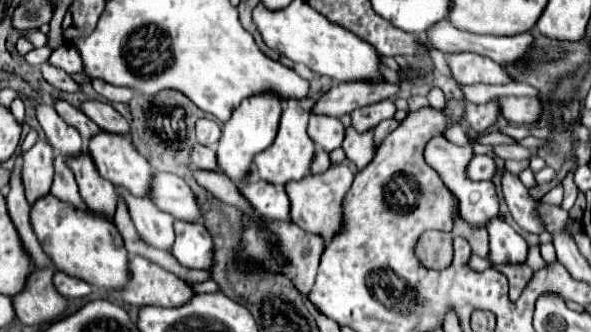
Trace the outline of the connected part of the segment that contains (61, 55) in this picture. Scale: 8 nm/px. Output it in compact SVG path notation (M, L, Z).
M63 43L59 49L55 49L51 53L51 57L47 59L47 63L49 65L55 65L55 67L63 67L69 75L79 73L83 69L81 67L81 55L69 43Z

